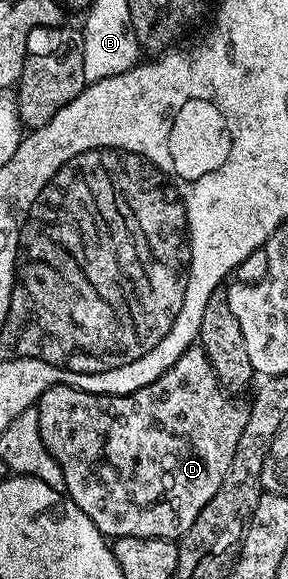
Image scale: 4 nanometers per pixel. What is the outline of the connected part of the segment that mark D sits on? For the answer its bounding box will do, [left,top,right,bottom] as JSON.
[37,346,249,542]

